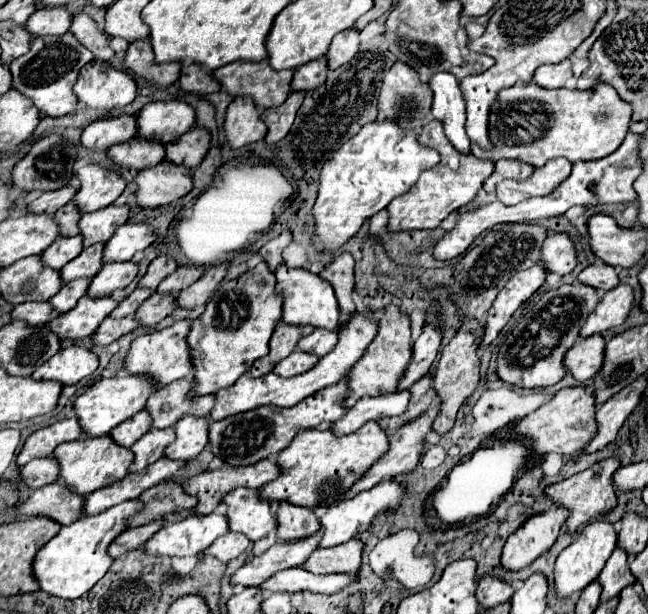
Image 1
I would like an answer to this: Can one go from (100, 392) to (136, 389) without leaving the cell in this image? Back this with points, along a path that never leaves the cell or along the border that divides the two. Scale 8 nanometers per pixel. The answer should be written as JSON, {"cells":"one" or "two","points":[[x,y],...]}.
{"cells":"one","points":[[130,392]]}

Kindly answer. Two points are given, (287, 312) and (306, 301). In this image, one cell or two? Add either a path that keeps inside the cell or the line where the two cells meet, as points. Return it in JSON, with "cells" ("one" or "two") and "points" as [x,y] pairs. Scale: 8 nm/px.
{"cells":"one","points":[[287,307]]}

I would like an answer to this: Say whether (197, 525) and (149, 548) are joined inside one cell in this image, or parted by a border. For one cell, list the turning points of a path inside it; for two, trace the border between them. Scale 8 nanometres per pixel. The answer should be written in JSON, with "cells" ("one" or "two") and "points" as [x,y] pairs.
{"cells":"one","points":[[175,537]]}

